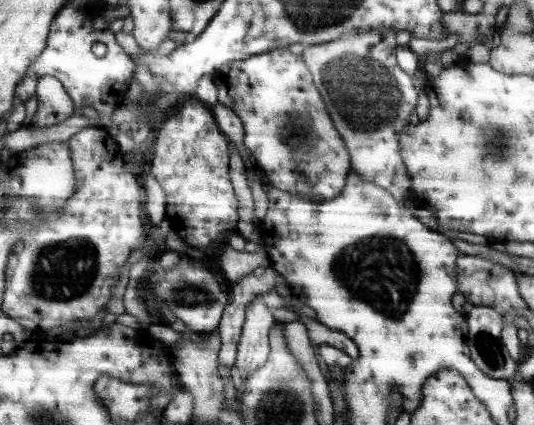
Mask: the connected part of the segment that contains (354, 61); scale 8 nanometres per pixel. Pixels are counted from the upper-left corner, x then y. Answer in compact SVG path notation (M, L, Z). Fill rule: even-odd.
M388 30L383 34L366 32L346 39L343 36L336 42L310 46L301 56L304 56L304 62L309 68L312 66L312 74L316 74L315 86L319 88L332 118L336 118L336 130L340 131L340 136L344 138L345 145L352 153L353 171L362 180L388 190L396 199L406 200L412 194L410 190L412 180L403 162L400 133L407 128L408 118L412 110L416 110L419 96L410 75L396 63L396 48L396 33Z

